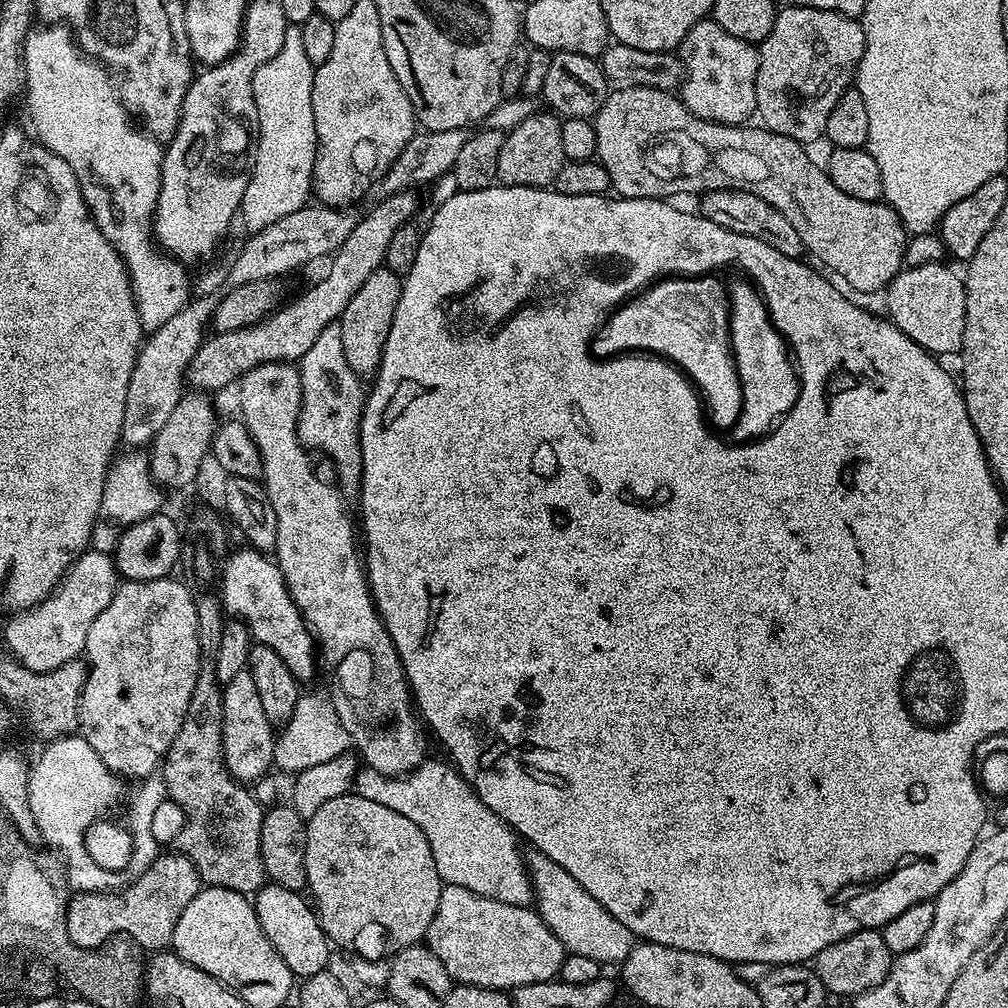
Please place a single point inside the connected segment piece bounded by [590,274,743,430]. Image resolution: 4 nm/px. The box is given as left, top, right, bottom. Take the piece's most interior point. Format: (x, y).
(685, 320)

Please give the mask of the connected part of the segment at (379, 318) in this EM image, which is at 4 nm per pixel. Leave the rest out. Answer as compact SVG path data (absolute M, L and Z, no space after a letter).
M382 266L358 286L358 294L350 298L346 310L338 321L342 330L342 354L346 354L346 362L350 370L354 370L361 378L371 377L380 367L380 359L386 346L386 338L390 334L390 326L394 322L394 310L398 298L402 294L402 280L399 275Z

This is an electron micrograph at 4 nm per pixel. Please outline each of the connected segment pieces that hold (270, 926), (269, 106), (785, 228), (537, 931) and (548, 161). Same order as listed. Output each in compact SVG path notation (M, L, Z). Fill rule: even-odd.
M271 882L265 883L254 896L256 917L266 938L272 943L274 950L278 950L282 962L286 962L286 966L296 978L307 978L329 967L330 941L323 928L320 927L313 905L307 899L304 901L304 898L299 892Z
M290 26L286 30L286 38L278 54L262 66L258 66L252 79L252 93L260 119L258 139L254 144L254 192L260 195L260 208L264 212L280 214L285 210L291 210L297 207L298 202L307 201L304 199L312 192L312 167L316 161L317 145L312 105L312 87L315 77L314 65L310 62L310 58L306 58L306 50L302 50L300 29Z
M715 188L712 192L699 193L697 200L700 201L694 205L696 215L714 222L714 226L722 226L734 234L758 238L758 242L774 246L774 250L778 250L778 254L786 254L786 258L799 260L805 255L806 249L802 238L798 238L798 230L790 226L786 214L782 214L782 210L774 210L770 202L762 202L758 194L750 194L737 188Z
M445 885L441 889L438 910L427 928L424 942L442 961L455 983L501 990L515 990L527 984L557 979L566 955L562 942L558 942L558 938L545 926L539 912L531 907L523 908L488 899L456 885Z
M538 110L526 122L518 122L507 133L498 154L496 179L504 186L548 188L555 185L558 170L566 163L562 154L562 120L548 110Z

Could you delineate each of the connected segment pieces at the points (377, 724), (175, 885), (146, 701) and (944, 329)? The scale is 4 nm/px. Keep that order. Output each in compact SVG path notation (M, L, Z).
M292 362L260 364L254 370L244 373L238 387L239 415L260 451L264 493L268 495L276 519L274 559L280 565L284 581L288 583L298 610L312 630L319 655L332 656L336 652L336 644L344 644L345 652L337 658L336 665L332 668L332 684L344 695L336 704L337 717L352 736L355 751L362 760L364 755L363 763L367 767L373 768L382 776L405 777L426 760L424 736L420 733L422 724L415 715L411 716L414 704L410 699L410 689L405 683L400 655L396 653L394 642L384 629L384 622L376 610L361 557L360 560L356 557L358 536L357 533L356 536L352 533L352 524L344 513L345 497L335 483L327 484L316 473L316 468L308 457L311 456L309 449L301 444L300 435L296 432L296 423L300 417L299 367Z
M183 854L176 856L157 855L156 861L149 864L148 869L131 884L125 884L119 891L106 892L76 892L68 901L66 912L67 925L70 928L70 942L75 947L103 949L106 942L111 941L114 934L120 931L130 934L144 950L164 950L172 943L174 926L178 926L178 918L182 918L182 910L194 902L202 887L200 875L196 867Z
M165 578L163 580L124 580L117 587L114 598L110 598L110 606L94 618L94 626L90 626L90 634L86 634L86 646L84 647L84 656L87 660L87 678L88 689L84 695L84 721L86 728L90 730L88 734L88 744L94 751L117 752L126 750L126 746L137 746L144 744L147 748L157 749L161 754L168 751L170 742L174 742L174 734L182 726L182 718L188 709L190 698L194 694L196 679L200 673L200 647L198 646L198 614L196 613L197 597L192 596L192 592L180 580Z
M947 263L920 264L917 268L905 267L886 289L888 312L893 324L920 344L927 352L959 353L964 333L964 307L966 294L964 281L947 268Z

